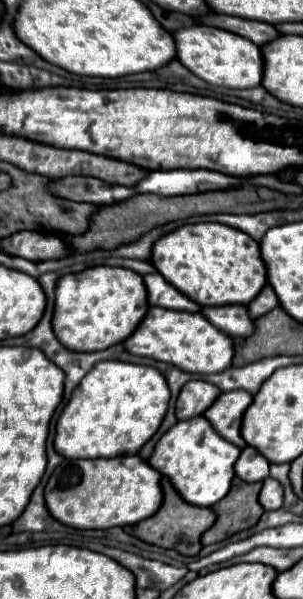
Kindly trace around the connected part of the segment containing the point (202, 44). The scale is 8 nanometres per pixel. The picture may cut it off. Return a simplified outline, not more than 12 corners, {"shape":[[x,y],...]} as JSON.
{"shape":[[208,25],[178,29],[178,61],[206,83],[252,89],[262,49]]}

